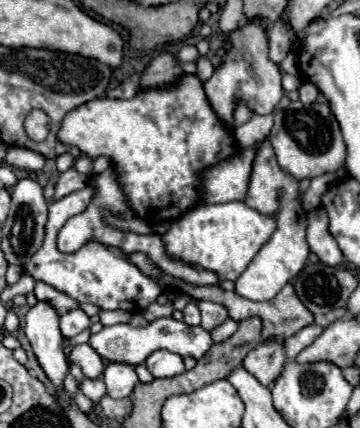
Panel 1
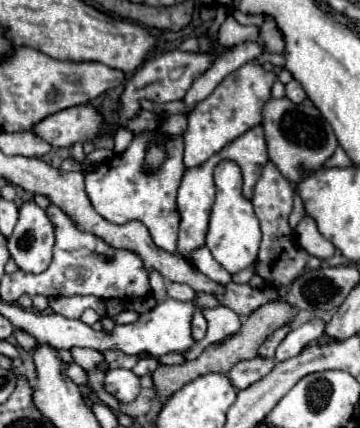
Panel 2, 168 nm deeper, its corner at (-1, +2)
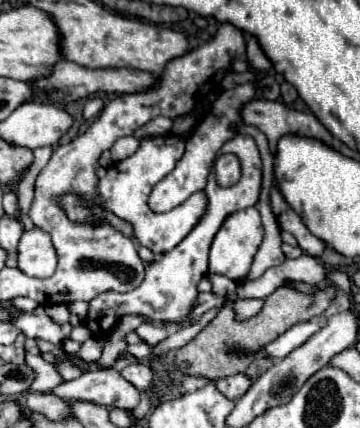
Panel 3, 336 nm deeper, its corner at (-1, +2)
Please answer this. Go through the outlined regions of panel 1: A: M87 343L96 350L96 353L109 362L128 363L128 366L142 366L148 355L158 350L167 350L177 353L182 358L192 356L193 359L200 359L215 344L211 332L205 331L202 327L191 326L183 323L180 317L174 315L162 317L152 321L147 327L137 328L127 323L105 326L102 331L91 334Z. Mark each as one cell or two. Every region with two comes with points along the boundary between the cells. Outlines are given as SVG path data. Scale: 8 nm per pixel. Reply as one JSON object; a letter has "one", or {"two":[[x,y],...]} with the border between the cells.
{"A":"one"}

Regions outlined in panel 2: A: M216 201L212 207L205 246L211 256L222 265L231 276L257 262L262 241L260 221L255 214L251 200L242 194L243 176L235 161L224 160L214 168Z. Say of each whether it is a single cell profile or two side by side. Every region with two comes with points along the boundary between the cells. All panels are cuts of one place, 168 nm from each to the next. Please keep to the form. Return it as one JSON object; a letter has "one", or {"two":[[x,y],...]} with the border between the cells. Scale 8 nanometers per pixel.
{"A":"one"}

